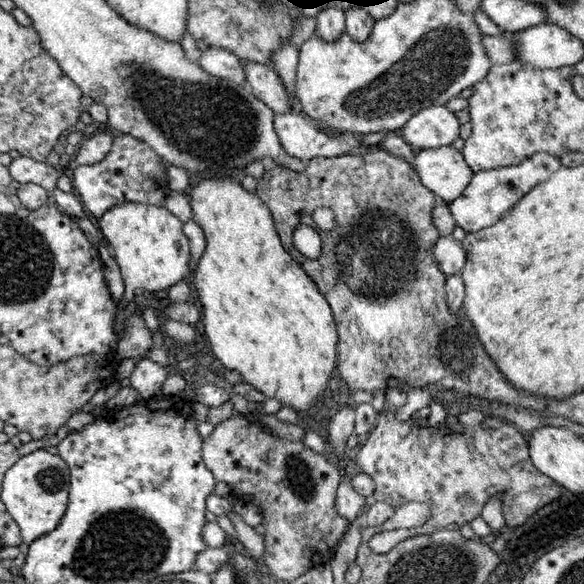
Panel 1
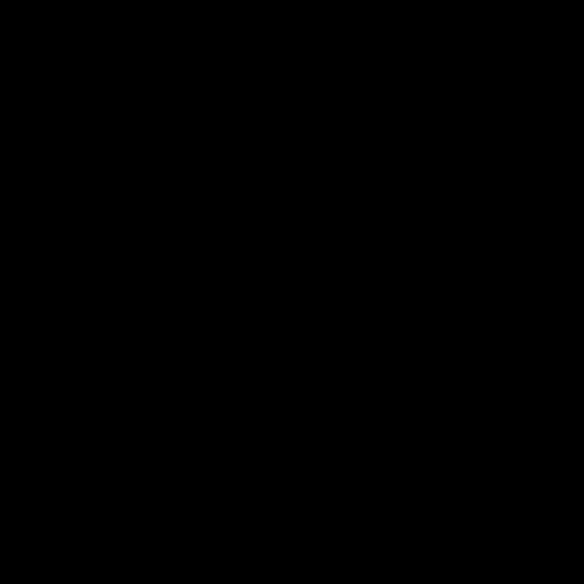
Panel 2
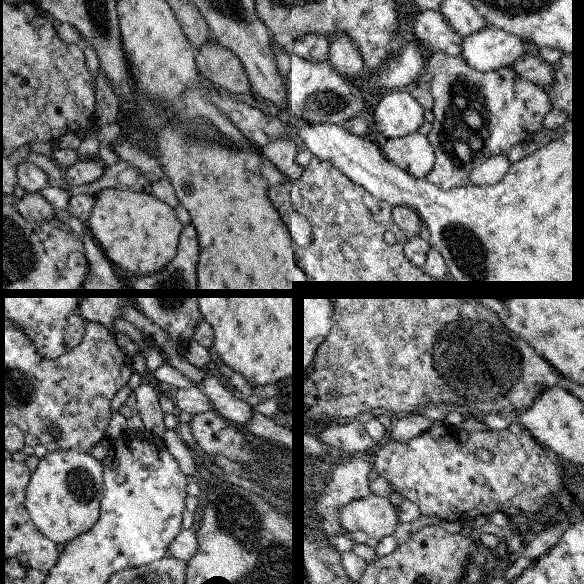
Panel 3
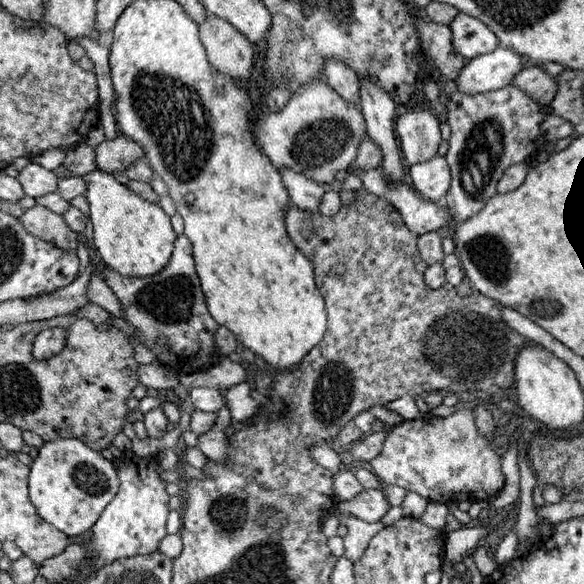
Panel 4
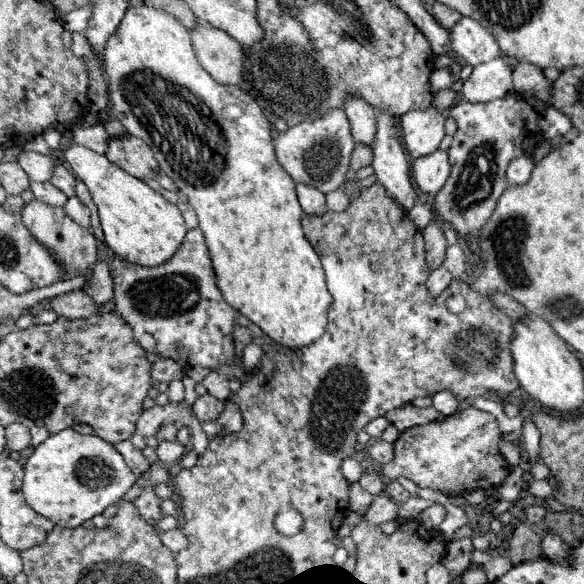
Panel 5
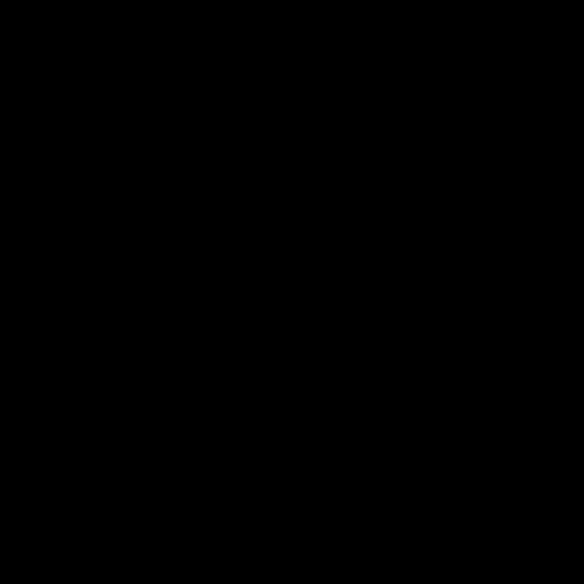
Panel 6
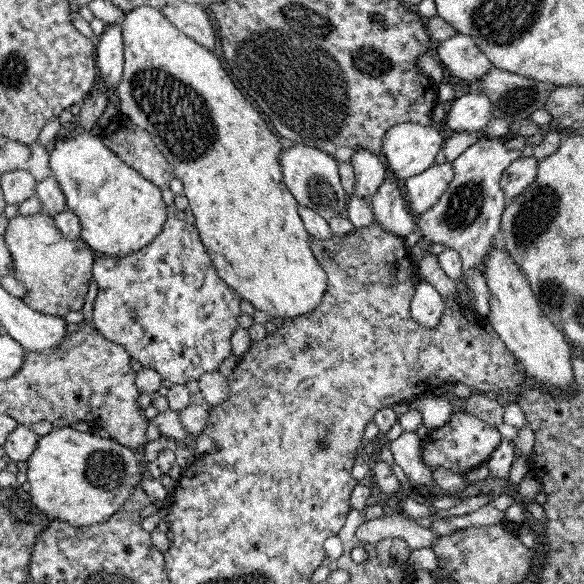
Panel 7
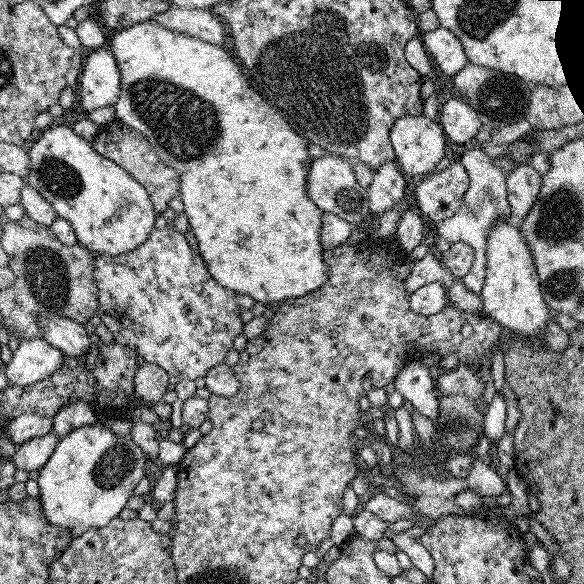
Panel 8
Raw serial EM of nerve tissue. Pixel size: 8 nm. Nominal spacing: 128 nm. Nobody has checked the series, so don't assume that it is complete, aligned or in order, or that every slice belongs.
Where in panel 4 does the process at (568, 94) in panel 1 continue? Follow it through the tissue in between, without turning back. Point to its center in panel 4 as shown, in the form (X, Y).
(487, 135)

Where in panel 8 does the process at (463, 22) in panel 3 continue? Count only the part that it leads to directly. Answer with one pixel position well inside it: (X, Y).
(446, 51)

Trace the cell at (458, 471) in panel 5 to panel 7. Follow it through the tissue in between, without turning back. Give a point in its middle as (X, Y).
(465, 441)

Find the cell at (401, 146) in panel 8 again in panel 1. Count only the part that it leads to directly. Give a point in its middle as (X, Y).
(433, 128)

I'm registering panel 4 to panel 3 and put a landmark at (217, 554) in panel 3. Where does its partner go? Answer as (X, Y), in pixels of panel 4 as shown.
(205, 562)

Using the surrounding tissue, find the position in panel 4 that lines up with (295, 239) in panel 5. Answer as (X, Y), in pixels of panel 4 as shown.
(291, 249)

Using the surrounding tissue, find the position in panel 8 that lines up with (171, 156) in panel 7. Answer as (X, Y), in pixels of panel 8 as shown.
(168, 164)

